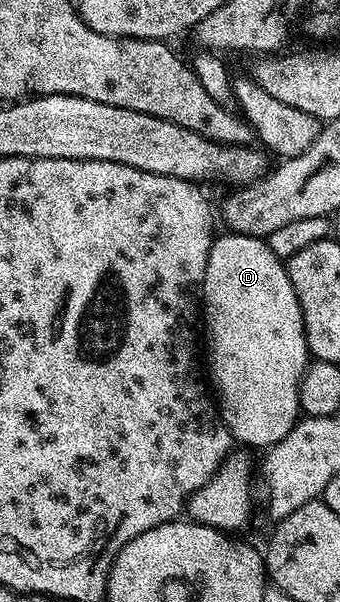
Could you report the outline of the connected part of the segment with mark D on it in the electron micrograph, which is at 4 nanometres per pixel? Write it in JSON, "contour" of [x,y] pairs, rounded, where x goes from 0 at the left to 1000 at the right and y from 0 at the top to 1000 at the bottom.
{"contour":[[[682,384],[653,389],[626,402],[603,462],[585,475],[585,500],[597,508],[597,573],[615,578],[609,626],[644,674],[650,698],[674,711],[688,734],[709,738],[712,733],[735,739],[721,741],[735,748],[779,749],[871,709],[885,686],[879,643],[915,598],[891,517],[879,510],[868,477],[856,477],[841,435],[797,417],[788,399]]]}

